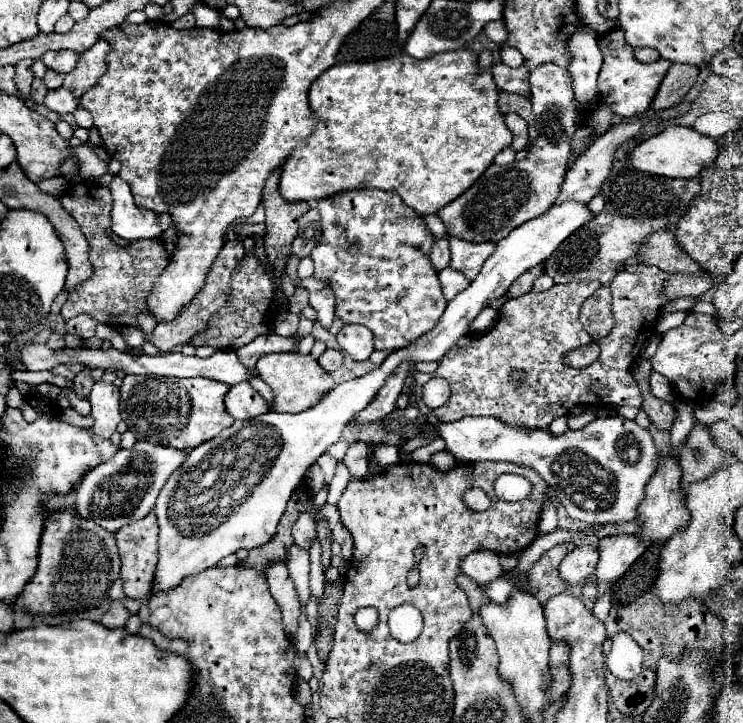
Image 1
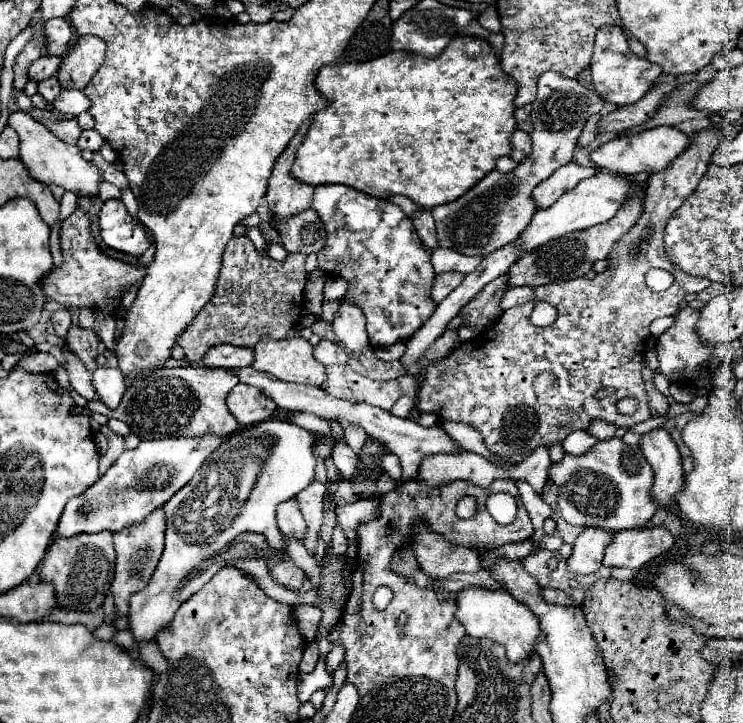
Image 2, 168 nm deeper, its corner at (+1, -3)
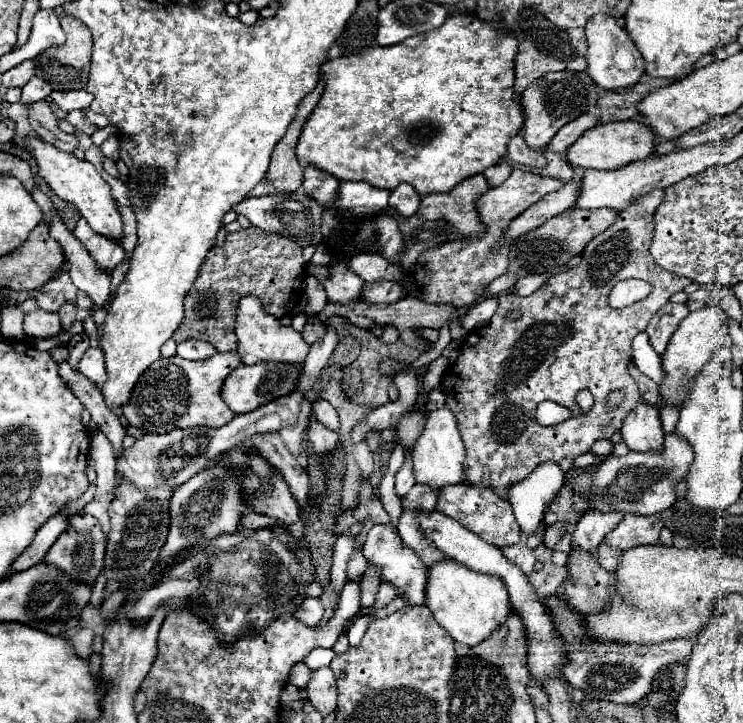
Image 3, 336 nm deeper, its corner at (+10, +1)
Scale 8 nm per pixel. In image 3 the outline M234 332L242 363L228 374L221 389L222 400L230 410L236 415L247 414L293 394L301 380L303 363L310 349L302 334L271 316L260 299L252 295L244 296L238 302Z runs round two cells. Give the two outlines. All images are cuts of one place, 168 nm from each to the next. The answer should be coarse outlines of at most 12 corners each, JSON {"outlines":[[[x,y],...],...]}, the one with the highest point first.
{"outlines":[[[239,300],[234,332],[242,363],[303,364],[310,345],[266,312]],[[241,363],[224,379],[236,415],[293,394],[303,364]]]}

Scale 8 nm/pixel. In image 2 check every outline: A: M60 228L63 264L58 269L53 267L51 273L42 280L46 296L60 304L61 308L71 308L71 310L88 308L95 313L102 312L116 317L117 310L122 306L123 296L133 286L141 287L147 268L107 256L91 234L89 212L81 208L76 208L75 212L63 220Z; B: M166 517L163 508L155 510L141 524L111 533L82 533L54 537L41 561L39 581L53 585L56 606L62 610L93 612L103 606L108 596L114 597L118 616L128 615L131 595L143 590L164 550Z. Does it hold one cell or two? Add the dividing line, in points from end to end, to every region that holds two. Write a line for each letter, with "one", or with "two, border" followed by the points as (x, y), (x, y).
A: one
B: two, border (113, 533), (115, 564), (110, 583), (109, 592), (111, 595)

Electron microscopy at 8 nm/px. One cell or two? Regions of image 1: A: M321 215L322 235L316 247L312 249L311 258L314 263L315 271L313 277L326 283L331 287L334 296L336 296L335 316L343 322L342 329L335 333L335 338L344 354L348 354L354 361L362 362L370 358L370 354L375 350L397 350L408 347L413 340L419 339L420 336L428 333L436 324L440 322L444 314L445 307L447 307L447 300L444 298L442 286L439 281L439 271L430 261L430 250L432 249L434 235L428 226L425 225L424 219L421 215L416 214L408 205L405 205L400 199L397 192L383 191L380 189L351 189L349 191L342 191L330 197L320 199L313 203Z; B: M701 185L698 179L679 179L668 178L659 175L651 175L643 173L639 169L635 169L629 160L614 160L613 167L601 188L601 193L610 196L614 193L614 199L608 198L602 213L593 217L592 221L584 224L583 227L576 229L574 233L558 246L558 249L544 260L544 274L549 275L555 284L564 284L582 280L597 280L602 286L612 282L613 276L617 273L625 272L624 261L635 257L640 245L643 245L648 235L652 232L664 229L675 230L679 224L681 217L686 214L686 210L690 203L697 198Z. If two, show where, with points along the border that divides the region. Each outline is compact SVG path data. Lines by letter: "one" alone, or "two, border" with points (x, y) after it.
A: two, border (343, 324), (354, 322), (363, 324), (372, 333), (372, 342), (375, 349)
B: one

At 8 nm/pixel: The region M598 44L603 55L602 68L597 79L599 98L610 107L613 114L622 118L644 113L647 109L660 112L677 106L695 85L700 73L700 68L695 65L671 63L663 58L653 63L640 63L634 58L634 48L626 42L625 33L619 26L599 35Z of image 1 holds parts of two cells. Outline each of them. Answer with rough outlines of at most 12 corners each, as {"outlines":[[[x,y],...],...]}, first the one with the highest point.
{"outlines":[[[619,26],[599,35],[600,101],[630,118],[651,109],[673,63],[640,63]],[[673,63],[651,109],[677,106],[695,85],[700,68]]]}

